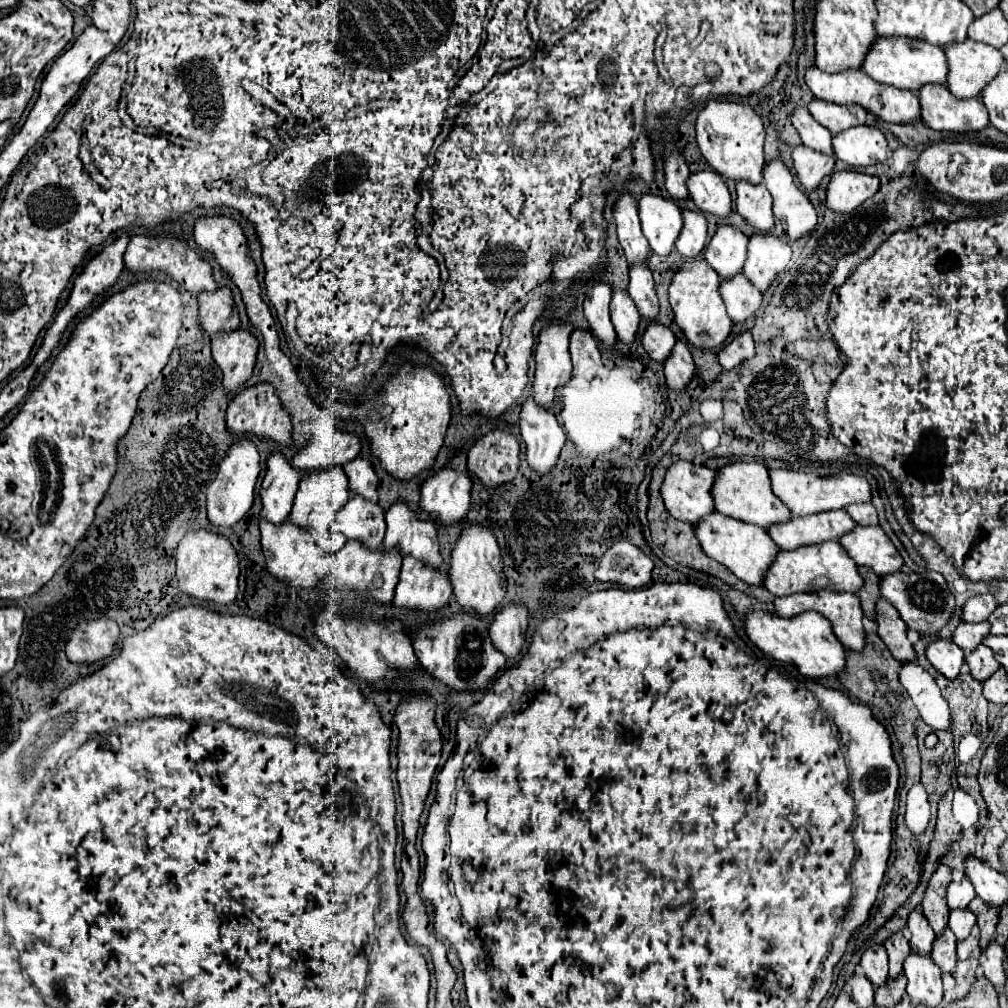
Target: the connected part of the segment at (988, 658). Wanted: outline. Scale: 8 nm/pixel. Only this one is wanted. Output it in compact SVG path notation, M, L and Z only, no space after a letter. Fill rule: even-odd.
M979 644L973 652L965 654L965 662L969 666L969 674L979 682L985 680L985 676L991 676L991 672L999 670L999 666L995 664L993 652L987 650L987 646L983 644Z

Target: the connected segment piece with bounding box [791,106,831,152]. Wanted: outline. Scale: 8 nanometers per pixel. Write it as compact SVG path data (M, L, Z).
M799 106L791 112L791 122L797 128L803 144L819 152L831 152L831 132L823 128L805 106Z

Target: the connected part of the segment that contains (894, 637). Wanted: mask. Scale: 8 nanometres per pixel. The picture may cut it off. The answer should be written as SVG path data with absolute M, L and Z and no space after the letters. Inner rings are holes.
M877 600L877 634L889 648L889 652L899 660L899 662L913 662L915 660L915 650L913 644L907 638L907 626L903 624L899 612L887 602L887 600Z

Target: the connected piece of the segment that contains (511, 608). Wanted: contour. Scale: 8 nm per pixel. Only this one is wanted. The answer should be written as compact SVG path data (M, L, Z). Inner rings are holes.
M511 602L501 612L495 614L495 622L491 624L491 640L495 640L495 648L503 652L507 658L513 658L521 652L527 630L527 604Z

